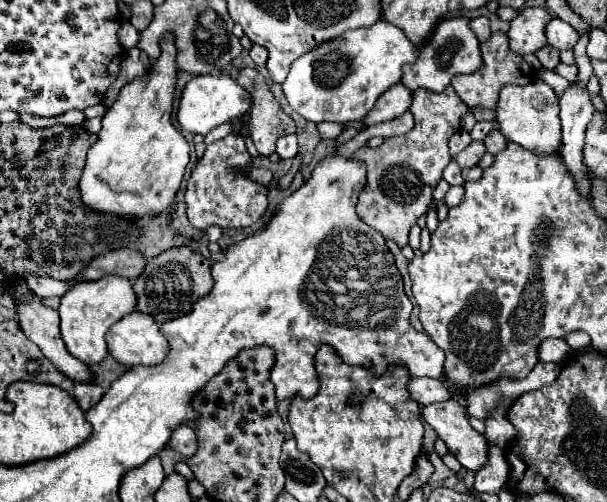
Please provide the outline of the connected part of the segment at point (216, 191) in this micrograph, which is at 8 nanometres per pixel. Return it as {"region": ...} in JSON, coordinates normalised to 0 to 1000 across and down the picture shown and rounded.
{"region":[[[395,269],[369,273],[339,293],[336,313],[326,321],[323,341],[310,357],[306,373],[306,416],[316,452],[339,460],[349,448],[366,456],[399,456],[418,448],[442,412],[442,376],[399,349],[382,345],[376,333],[412,333],[415,313]]]}

